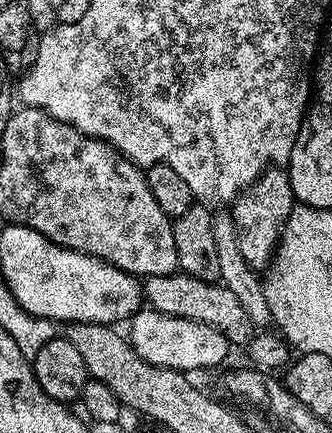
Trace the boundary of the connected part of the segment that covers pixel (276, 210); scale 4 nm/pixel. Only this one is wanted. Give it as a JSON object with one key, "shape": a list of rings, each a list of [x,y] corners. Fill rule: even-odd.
{"shape":[[[280,166],[268,168],[232,201],[230,211],[238,234],[238,250],[242,250],[242,258],[246,258],[252,269],[267,269],[271,265],[278,251],[284,223],[296,203],[297,198],[288,181],[288,173]]]}

